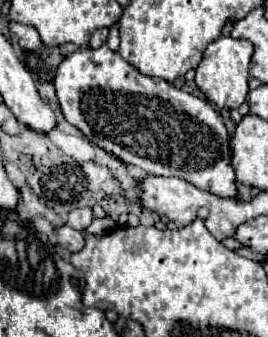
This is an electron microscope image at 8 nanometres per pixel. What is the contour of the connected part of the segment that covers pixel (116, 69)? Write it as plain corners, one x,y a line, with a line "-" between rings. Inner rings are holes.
106,45
98,49
80,49
68,55
54,77
54,87
58,103
68,123
78,127
94,145
102,147
106,153
116,155
124,163
136,165
150,175
180,177
202,191
210,191
218,197
238,199
238,183
232,169
230,155
230,137
220,113
212,107
210,101
190,95
182,89
176,89
172,83
156,77
142,75
136,67
124,61
118,53
110,53

